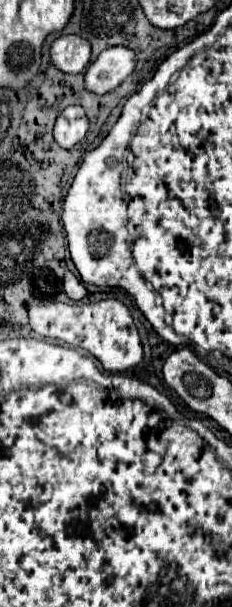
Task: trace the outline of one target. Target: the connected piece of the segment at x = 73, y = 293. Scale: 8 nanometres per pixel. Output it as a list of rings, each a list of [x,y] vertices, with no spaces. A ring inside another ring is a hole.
[[[66,272],[64,278],[62,278],[62,286],[64,286],[64,292],[68,294],[70,300],[82,300],[86,296],[86,288],[84,284],[72,274],[72,272]]]

